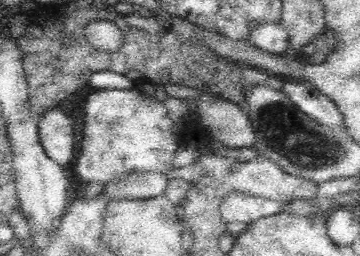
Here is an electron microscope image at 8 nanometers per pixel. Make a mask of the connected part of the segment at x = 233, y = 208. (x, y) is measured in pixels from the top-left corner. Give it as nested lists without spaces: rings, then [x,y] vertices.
[[[227,193],[220,206],[220,215],[224,223],[251,224],[263,217],[288,211],[288,205],[271,201],[263,197],[252,197],[248,193]]]

